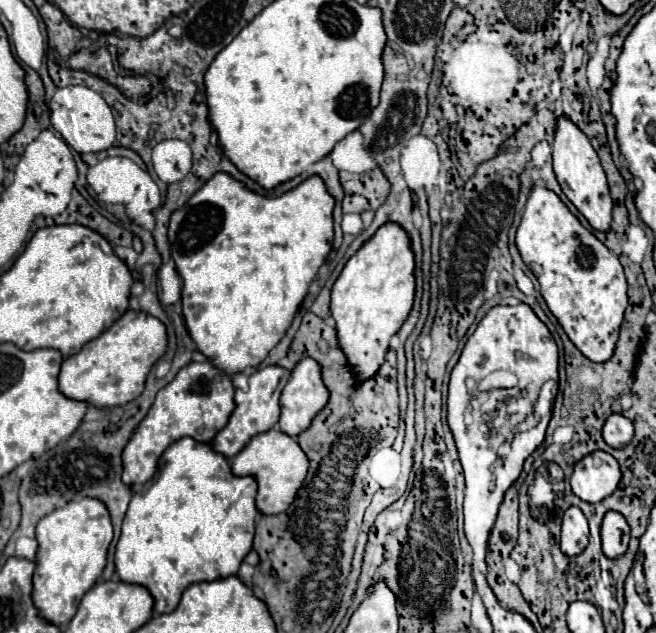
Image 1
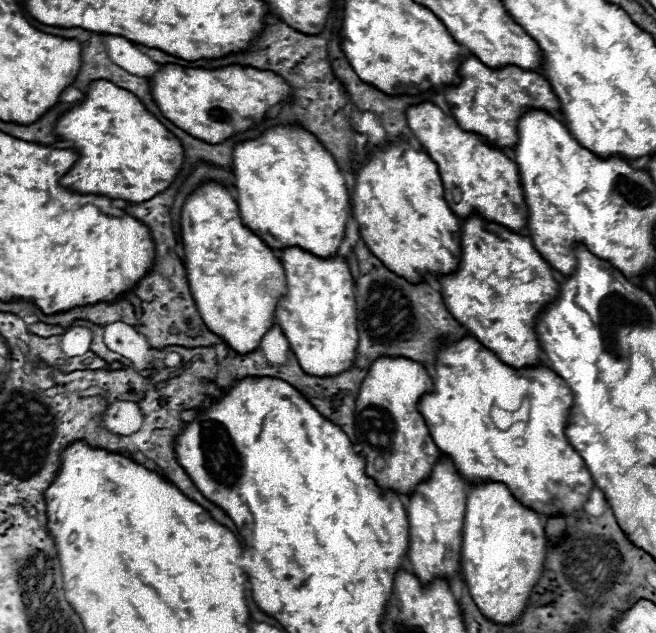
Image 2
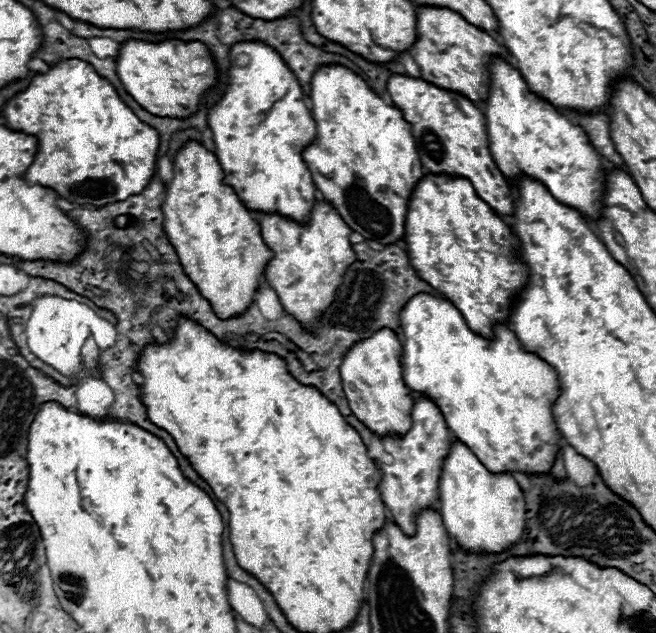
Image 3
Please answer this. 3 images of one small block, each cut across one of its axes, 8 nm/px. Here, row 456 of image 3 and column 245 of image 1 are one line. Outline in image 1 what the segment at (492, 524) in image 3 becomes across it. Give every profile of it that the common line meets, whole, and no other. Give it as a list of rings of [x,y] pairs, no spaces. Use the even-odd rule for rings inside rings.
[[[272,428],[268,432],[262,432],[246,444],[242,452],[232,460],[230,470],[234,476],[252,476],[258,482],[258,496],[256,496],[256,508],[262,514],[278,514],[284,512],[292,500],[296,498],[298,488],[304,482],[306,470],[308,470],[308,458],[298,446],[298,442],[278,428]]]

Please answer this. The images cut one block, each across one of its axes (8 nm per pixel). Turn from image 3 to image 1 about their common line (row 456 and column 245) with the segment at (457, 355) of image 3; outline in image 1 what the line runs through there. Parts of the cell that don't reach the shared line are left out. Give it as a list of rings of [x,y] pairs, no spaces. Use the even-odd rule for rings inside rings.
[[[192,438],[176,440],[160,458],[158,480],[144,496],[136,494],[130,500],[114,552],[118,578],[126,584],[140,584],[148,588],[150,596],[154,598],[154,610],[158,610],[158,614],[166,614],[178,606],[182,592],[190,584],[234,576],[244,556],[252,550],[254,516],[258,512],[254,506],[256,488],[258,486],[252,476],[234,476],[228,460],[214,452],[210,444],[200,444]]]

